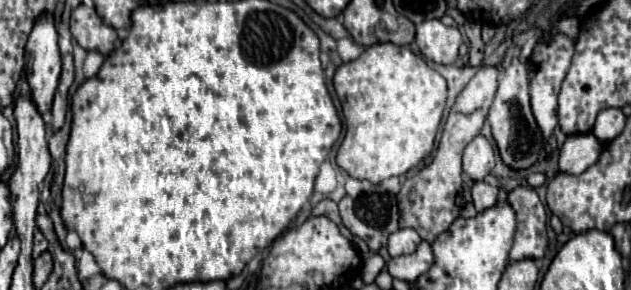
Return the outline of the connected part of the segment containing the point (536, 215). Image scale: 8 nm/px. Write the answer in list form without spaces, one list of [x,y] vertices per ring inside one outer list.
[[[516,187],[508,191],[508,203],[516,213],[514,245],[510,249],[510,261],[538,259],[546,253],[546,207],[532,187]]]

